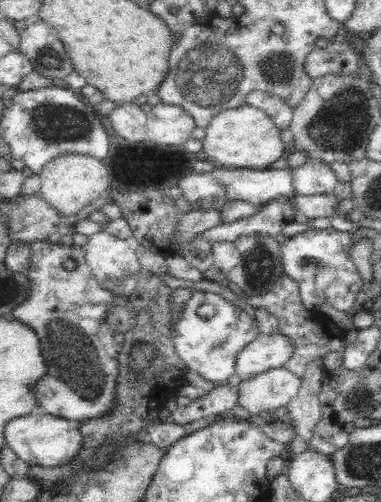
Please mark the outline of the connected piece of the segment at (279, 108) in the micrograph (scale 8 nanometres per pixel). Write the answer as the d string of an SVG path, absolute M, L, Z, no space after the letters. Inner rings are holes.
M253 91L245 97L245 105L264 112L280 131L289 129L293 118L293 109L286 105L282 98L266 92Z

